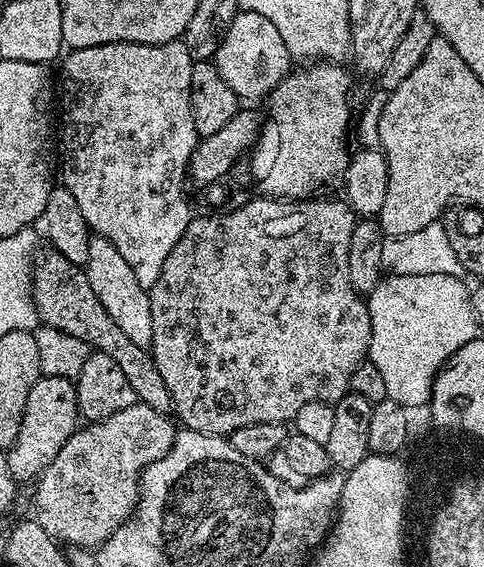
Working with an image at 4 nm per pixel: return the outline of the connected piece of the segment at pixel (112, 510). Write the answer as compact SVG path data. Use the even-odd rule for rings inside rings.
M137 402L112 418L79 427L36 481L34 504L38 507L38 525L63 545L99 548L134 515L143 470L170 452L175 435L175 421L167 413Z

